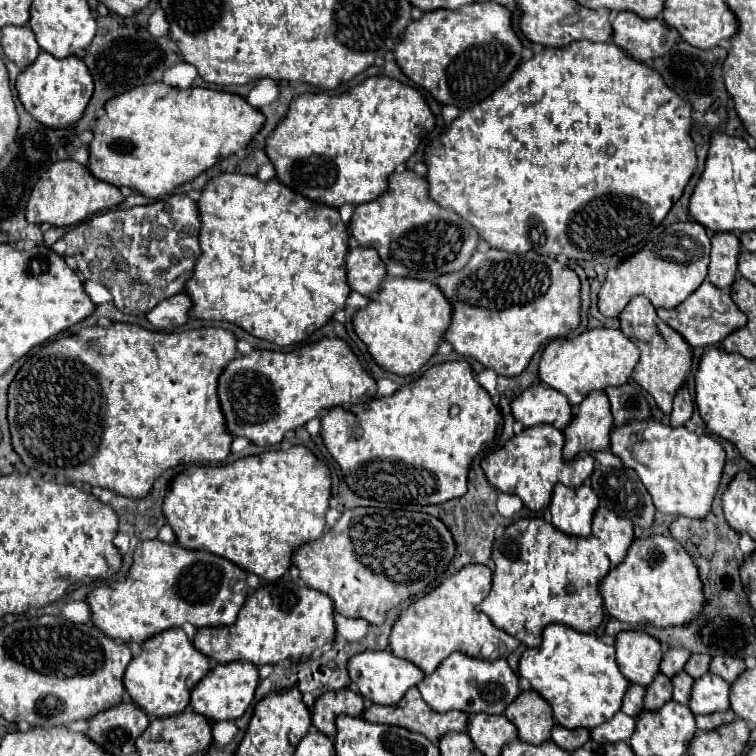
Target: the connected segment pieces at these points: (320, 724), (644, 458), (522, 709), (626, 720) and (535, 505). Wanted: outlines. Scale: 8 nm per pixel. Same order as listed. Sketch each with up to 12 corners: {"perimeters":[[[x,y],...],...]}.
{"perimeters":[[[353,687],[323,693],[311,721],[333,739],[335,717],[361,717],[365,703]],[[651,417],[611,453],[657,511],[701,519],[725,465],[713,437]],[[521,691],[505,717],[519,739],[541,745],[555,719],[535,691]],[[617,711],[609,723],[591,729],[597,743],[629,741],[635,719]],[[525,427],[481,459],[487,481],[525,507],[549,505],[555,483],[593,473],[585,451],[561,455],[557,427]]]}

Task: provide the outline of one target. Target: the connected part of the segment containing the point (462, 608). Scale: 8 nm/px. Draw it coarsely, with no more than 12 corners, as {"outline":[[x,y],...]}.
{"outline":[[471,563],[399,613],[391,653],[425,675],[453,651],[489,661],[519,641],[479,609]]}

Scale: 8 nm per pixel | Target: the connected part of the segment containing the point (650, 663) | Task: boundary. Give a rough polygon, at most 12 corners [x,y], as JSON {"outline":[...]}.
{"outline":[[645,631],[615,637],[619,671],[647,687],[663,651]]}

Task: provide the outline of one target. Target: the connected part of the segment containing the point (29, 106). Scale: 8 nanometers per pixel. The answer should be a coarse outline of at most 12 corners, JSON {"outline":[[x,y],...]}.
{"outline":[[41,51],[19,73],[25,111],[49,129],[81,119],[93,95],[87,65]]}

